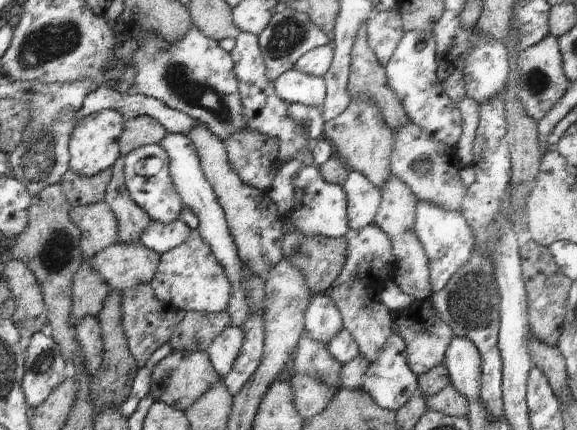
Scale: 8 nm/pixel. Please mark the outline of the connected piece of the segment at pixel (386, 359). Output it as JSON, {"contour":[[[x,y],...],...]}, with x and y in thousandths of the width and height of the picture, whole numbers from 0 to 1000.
{"contour":[[[679,767],[655,837],[641,842],[641,851],[634,856],[634,870],[627,874],[627,907],[648,930],[655,949],[688,958],[690,949],[697,949],[711,930],[721,902],[726,902],[721,870],[709,860],[704,842],[704,795],[693,777]]]}

